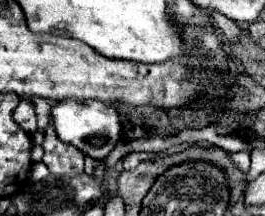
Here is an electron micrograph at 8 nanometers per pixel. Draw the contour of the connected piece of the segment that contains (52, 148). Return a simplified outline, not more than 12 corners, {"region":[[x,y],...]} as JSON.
{"region":[[47,128],[43,162],[57,176],[83,174],[85,154]]}

